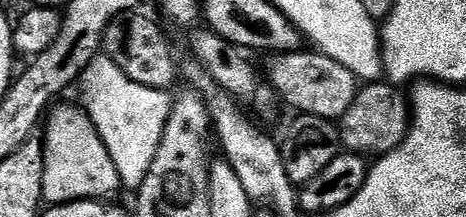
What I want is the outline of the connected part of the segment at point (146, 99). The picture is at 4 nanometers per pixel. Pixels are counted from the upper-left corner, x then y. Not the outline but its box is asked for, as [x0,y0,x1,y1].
[84,55,171,191]

